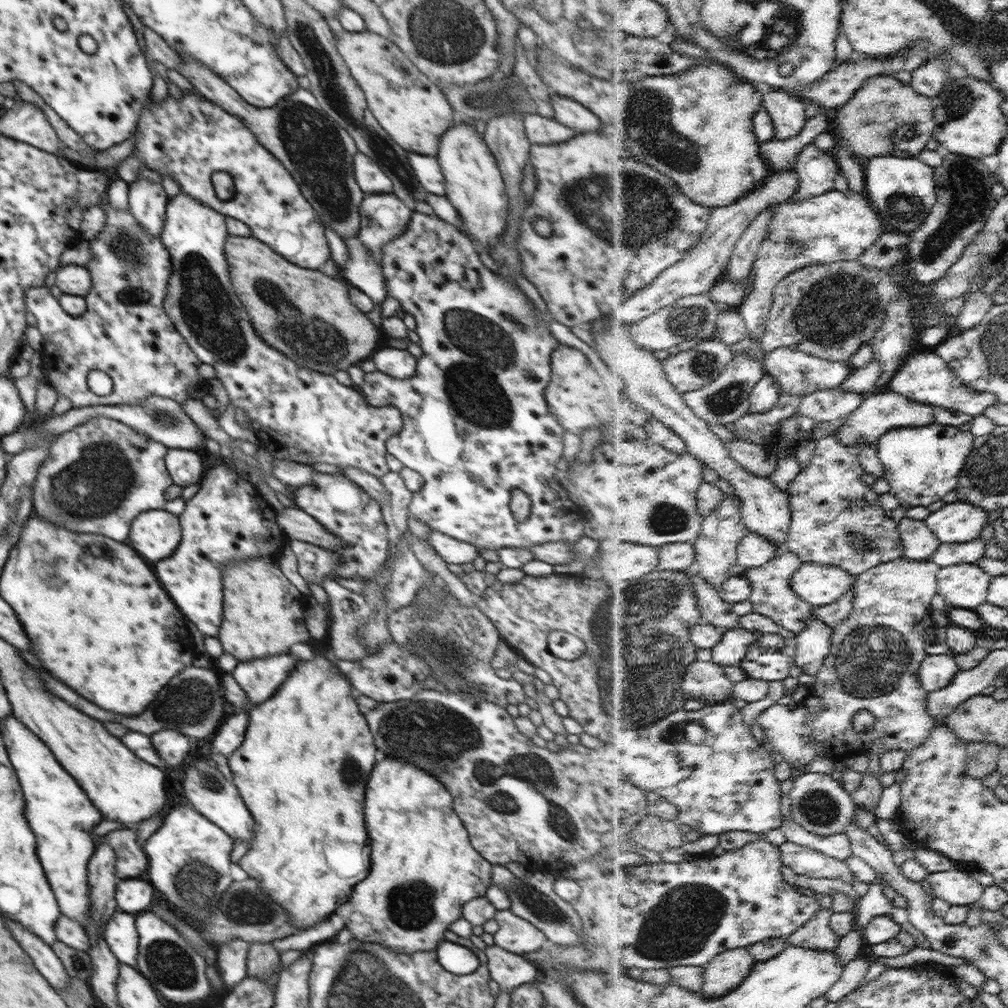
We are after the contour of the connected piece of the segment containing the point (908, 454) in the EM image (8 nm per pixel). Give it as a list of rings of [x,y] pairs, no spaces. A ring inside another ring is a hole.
[[[934,423],[920,428],[891,429],[877,444],[886,467],[887,480],[901,505],[907,509],[928,507],[957,490],[960,475],[975,448],[976,435],[959,426]]]

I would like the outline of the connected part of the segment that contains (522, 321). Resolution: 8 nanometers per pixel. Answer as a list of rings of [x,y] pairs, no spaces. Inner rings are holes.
[[[414,210],[406,231],[402,232],[402,235],[398,238],[392,238],[392,241],[380,248],[382,248],[381,267],[386,283],[386,292],[388,296],[402,304],[406,313],[414,316],[417,324],[415,333],[423,355],[417,362],[414,377],[398,380],[376,370],[365,373],[364,382],[356,387],[370,406],[396,407],[403,418],[403,429],[398,434],[388,438],[385,445],[387,452],[393,454],[404,467],[419,472],[424,478],[422,488],[413,493],[410,507],[407,508],[410,515],[423,520],[433,530],[486,549],[529,548],[529,546],[535,544],[558,540],[569,542],[573,546],[579,538],[586,535],[586,521],[588,518],[584,508],[576,506],[569,498],[567,490],[559,483],[559,478],[554,476],[557,471],[556,463],[562,458],[562,449],[564,448],[564,437],[562,435],[565,428],[551,413],[545,398],[545,388],[551,380],[551,353],[559,346],[558,341],[546,325],[537,323],[537,320],[533,317],[533,308],[526,301],[526,294],[518,290],[510,280],[496,276],[493,269],[484,266],[478,258],[479,251],[475,249],[470,239],[459,230],[456,230],[452,224],[448,224],[448,222],[444,222],[436,216],[427,216]],[[514,488],[522,490],[532,501],[530,515],[526,521],[516,521],[512,511],[510,511],[510,499]]]

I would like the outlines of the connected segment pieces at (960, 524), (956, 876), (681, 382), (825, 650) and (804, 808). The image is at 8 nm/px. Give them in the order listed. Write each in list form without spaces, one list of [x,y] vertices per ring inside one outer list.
[[[958,500],[932,513],[926,521],[943,543],[965,543],[980,539],[988,518],[990,511],[984,507]]]
[[[952,868],[930,874],[934,895],[944,898],[956,906],[980,903],[987,886],[970,876],[970,871]]]
[[[712,339],[687,352],[676,351],[665,355],[666,375],[676,385],[676,388],[686,395],[689,392],[703,389],[711,385],[720,375],[728,369],[734,360],[738,360],[733,347],[724,340]]]
[[[814,605],[815,614],[809,620],[808,628],[799,635],[797,648],[797,666],[812,676],[818,676],[833,649],[835,629],[828,626],[824,619],[819,618],[817,610],[820,606]]]
[[[822,772],[801,773],[790,792],[792,815],[807,830],[819,836],[834,836],[844,833],[856,814],[856,804],[852,794],[830,774]]]

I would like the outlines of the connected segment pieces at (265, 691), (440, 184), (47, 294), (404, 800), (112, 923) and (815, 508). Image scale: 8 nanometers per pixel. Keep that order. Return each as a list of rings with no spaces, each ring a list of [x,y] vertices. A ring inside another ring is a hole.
[[[280,654],[272,658],[256,658],[252,662],[240,662],[234,668],[234,672],[230,673],[244,689],[248,702],[260,704],[278,690],[278,686],[294,670],[296,662],[298,662],[298,656]]]
[[[408,153],[408,160],[424,190],[430,195],[445,196],[445,180],[436,156],[430,158],[426,155]]]
[[[102,202],[102,208],[104,208],[104,213],[106,214],[106,226],[98,236],[96,236],[95,241],[90,241],[90,251],[92,251],[92,260],[90,264],[86,264],[86,269],[89,270],[90,277],[92,277],[92,288],[89,294],[85,297],[85,302],[87,304],[87,309],[84,314],[80,316],[70,316],[58,302],[48,287],[36,287],[24,291],[24,302],[26,302],[26,308],[30,309],[31,312],[37,318],[37,329],[41,332],[43,336],[42,341],[42,378],[51,382],[54,390],[57,392],[57,396],[66,396],[72,404],[72,409],[74,408],[86,408],[87,406],[110,406],[110,405],[121,405],[130,404],[135,405],[136,403],[141,403],[148,395],[157,394],[158,396],[165,396],[166,398],[174,399],[176,402],[184,402],[188,400],[190,394],[188,393],[188,388],[190,386],[201,385],[204,386],[204,380],[200,376],[198,367],[200,367],[200,360],[196,357],[196,354],[190,349],[186,339],[176,330],[173,322],[170,320],[168,313],[166,312],[164,306],[164,299],[166,299],[166,294],[168,291],[168,281],[170,281],[170,276],[172,275],[172,260],[170,260],[169,250],[164,248],[164,244],[160,242],[160,237],[150,237],[138,224],[136,224],[136,218],[130,214],[130,209],[115,209],[112,205],[108,205],[108,202]],[[90,370],[102,370],[106,372],[113,382],[113,391],[107,396],[95,395],[91,389],[89,389],[86,376],[90,374]]]
[[[385,758],[382,762],[378,762],[370,775],[368,786],[366,786],[366,808],[364,808],[364,818],[366,818],[366,830],[368,836],[372,840],[372,866],[370,866],[370,874],[358,882],[352,889],[351,898],[342,906],[339,906],[335,913],[342,918],[345,928],[353,934],[354,938],[364,942],[378,942],[386,948],[403,952],[404,954],[412,954],[412,952],[422,952],[426,950],[435,950],[441,941],[445,940],[445,933],[449,926],[456,920],[463,918],[463,906],[466,902],[474,898],[485,896],[487,888],[491,886],[491,876],[493,864],[487,861],[472,845],[469,838],[469,833],[465,828],[464,822],[456,816],[457,812],[453,809],[453,796],[446,790],[446,787],[436,780],[428,772],[422,771],[420,767],[416,767],[408,762],[400,762],[394,758]]]
[[[116,911],[104,925],[103,935],[119,962],[136,968],[139,936],[134,915]]]
[[[830,435],[826,438],[816,440],[816,451],[814,458],[811,459],[811,464],[803,469],[799,475],[790,483],[788,492],[791,494],[790,502],[792,502],[792,512],[793,512],[793,523],[791,526],[791,531],[789,534],[789,546],[791,549],[800,555],[800,558],[804,562],[818,562],[828,565],[836,565],[844,567],[848,572],[851,572],[856,577],[859,577],[862,573],[866,573],[867,570],[875,569],[878,565],[883,565],[884,563],[895,561],[896,559],[907,556],[907,547],[903,541],[903,535],[899,529],[900,523],[895,522],[894,519],[888,517],[888,512],[882,508],[880,504],[880,495],[874,492],[872,485],[864,483],[864,474],[868,473],[866,466],[863,465],[861,458],[854,450],[851,450],[851,446],[846,446],[839,438],[839,435]]]

